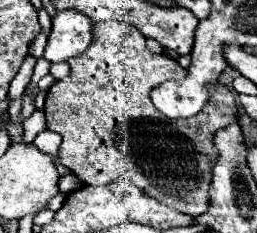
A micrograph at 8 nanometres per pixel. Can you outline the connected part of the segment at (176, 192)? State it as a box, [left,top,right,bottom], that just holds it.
[43,21,237,217]

